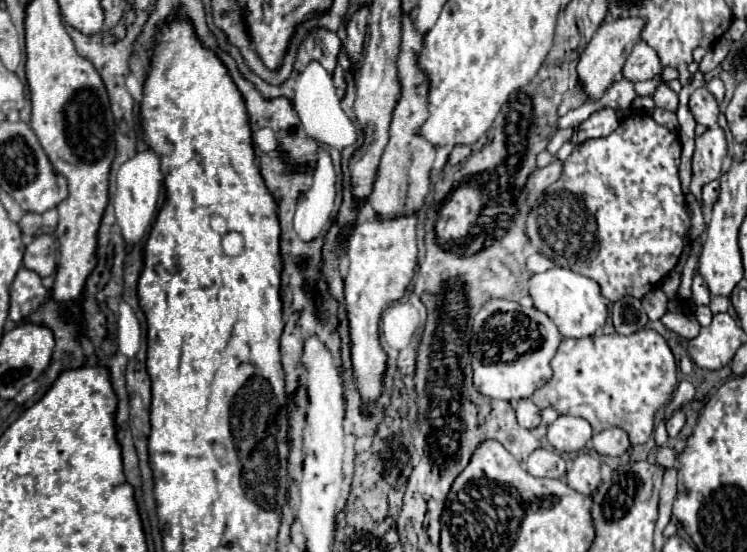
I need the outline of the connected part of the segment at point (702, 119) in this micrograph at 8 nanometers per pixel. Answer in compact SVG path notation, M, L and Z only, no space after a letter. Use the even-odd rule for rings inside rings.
M703 86L697 88L691 98L689 98L689 110L695 118L697 124L703 124L707 128L717 124L717 116L719 116L719 104L715 100L715 96Z

